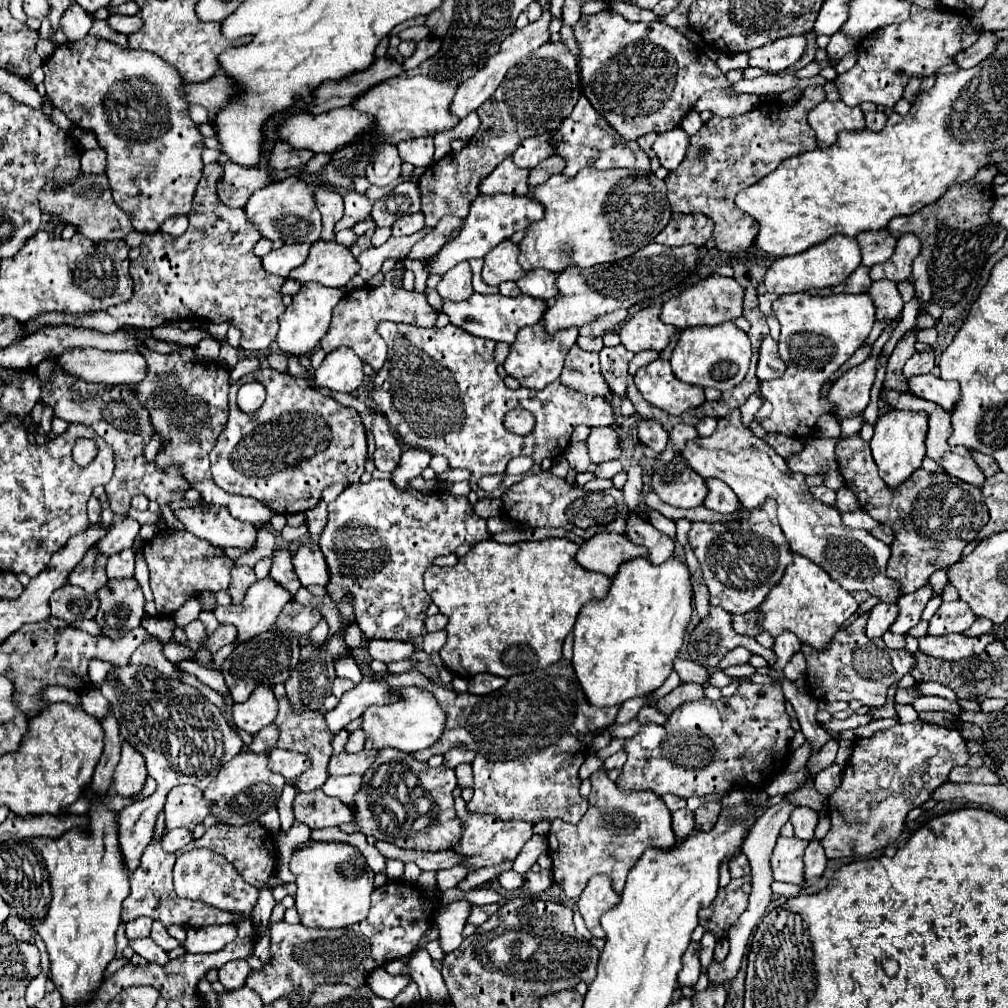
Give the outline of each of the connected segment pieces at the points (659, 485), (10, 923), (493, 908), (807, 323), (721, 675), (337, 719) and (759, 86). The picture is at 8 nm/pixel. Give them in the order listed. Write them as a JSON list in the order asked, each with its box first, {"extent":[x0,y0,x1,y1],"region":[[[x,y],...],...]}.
[{"extent":[651,456,707,508],"region":[[[675,456],[669,464],[659,464],[651,472],[651,488],[665,502],[675,508],[695,508],[707,496],[705,480],[685,466],[685,460]]]},{"extent":[5,914,33,942],"region":[[[11,914],[11,916],[5,920],[5,930],[7,930],[11,936],[15,936],[17,940],[23,940],[23,942],[29,942],[31,936],[33,936],[31,928],[29,928],[19,916],[15,916],[15,914]]]},{"extent":[469,904,499,926],"region":[[[487,904],[487,906],[473,906],[473,912],[469,916],[469,922],[479,926],[483,924],[489,916],[493,916],[499,910],[499,904]]]},{"extent":[761,292,877,440],"region":[[[805,292],[779,296],[773,302],[773,310],[781,322],[779,356],[787,364],[787,370],[777,380],[761,382],[761,394],[773,404],[773,412],[763,420],[763,426],[771,432],[803,440],[815,432],[819,416],[837,414],[837,406],[821,394],[821,388],[867,340],[877,310],[867,294],[809,296]]]},{"extent":[709,669,745,689],"region":[[[716,669],[710,672],[709,684],[719,687],[720,689],[726,685],[735,682],[736,684],[742,684],[745,682],[745,678],[735,678],[727,676],[722,670]]]},{"extent":[325,678,395,734],"region":[[[363,678],[361,684],[357,684],[351,692],[341,696],[339,704],[333,710],[325,712],[329,734],[339,734],[339,730],[343,730],[357,716],[361,716],[369,706],[393,702],[395,696],[389,690],[391,688],[385,682],[373,682],[369,678]]]},{"extent":[731,73,827,96],"region":[[[795,73],[784,76],[764,74],[754,79],[742,79],[741,82],[739,81],[731,86],[731,92],[733,94],[747,93],[756,94],[758,96],[779,94],[795,87],[799,87],[803,90],[809,86],[824,86],[826,81],[827,80],[819,74],[805,79],[798,79]]]}]

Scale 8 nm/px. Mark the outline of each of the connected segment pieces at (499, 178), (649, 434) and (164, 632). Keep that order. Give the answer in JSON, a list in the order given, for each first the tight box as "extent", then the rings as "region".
[{"extent":[479,158,529,194],"region":[[[505,158],[487,178],[481,180],[479,184],[479,192],[481,194],[527,194],[529,186],[527,186],[527,176],[529,170],[517,168],[513,166],[513,162],[509,158]]]},{"extent":[639,418,669,450],"region":[[[641,418],[639,420],[639,440],[645,444],[645,446],[649,446],[649,448],[653,448],[653,450],[665,450],[665,446],[667,446],[667,442],[669,442],[669,434],[667,434],[667,430],[661,426],[661,422],[659,420],[655,420],[655,418]]]},{"extent":[141,616,175,642],"region":[[[145,616],[143,622],[141,622],[141,626],[143,626],[149,634],[157,636],[161,642],[169,642],[169,640],[173,638],[175,622],[173,622],[171,616],[169,616],[169,618],[165,618],[165,616]]]}]

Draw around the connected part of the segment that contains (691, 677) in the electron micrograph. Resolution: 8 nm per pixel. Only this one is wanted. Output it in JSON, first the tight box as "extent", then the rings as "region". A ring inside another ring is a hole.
{"extent":[675,658,709,684],"region":[[[677,658],[675,660],[675,670],[677,670],[677,674],[681,676],[683,682],[699,682],[699,684],[705,684],[707,682],[707,676],[709,676],[709,672],[701,664],[695,664],[695,662],[683,660],[683,658]]]}

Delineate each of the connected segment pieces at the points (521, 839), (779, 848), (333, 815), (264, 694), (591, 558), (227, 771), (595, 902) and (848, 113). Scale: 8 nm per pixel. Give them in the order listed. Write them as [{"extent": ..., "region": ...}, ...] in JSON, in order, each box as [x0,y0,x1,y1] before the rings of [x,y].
[{"extent":[453,798,533,872],"region":[[[455,798],[455,812],[461,822],[461,838],[459,846],[453,846],[453,852],[463,856],[461,866],[467,866],[471,872],[503,864],[505,860],[515,860],[525,842],[529,842],[533,836],[529,822],[503,822],[495,814],[471,814],[463,798]]]},{"extent":[771,836,809,884],"region":[[[779,836],[773,856],[771,856],[771,870],[773,878],[791,884],[803,884],[803,850],[809,842],[799,838],[785,838]]]},{"extent":[293,790,351,828],"region":[[[323,790],[297,792],[293,814],[309,828],[327,828],[351,822],[351,808],[337,802],[337,798],[329,798]]]},{"extent":[233,686,277,734],"region":[[[257,686],[251,698],[243,704],[233,706],[233,720],[239,730],[247,734],[257,734],[277,716],[277,698],[267,686]]]},{"extent":[575,532,647,576],"region":[[[605,532],[583,542],[575,558],[585,570],[613,576],[619,564],[637,556],[647,556],[645,546],[633,544],[625,534]]]},{"extent":[203,750,285,826],"region":[[[249,750],[237,754],[231,762],[225,762],[221,766],[217,778],[203,792],[203,798],[213,800],[211,814],[217,818],[217,824],[243,826],[245,822],[251,822],[251,816],[253,820],[257,820],[267,810],[271,810],[281,798],[283,786],[285,786],[285,778],[267,768],[267,752],[255,754]]]},{"extent":[579,876,619,938],"region":[[[593,876],[587,882],[587,888],[579,896],[579,912],[589,928],[589,932],[595,938],[605,938],[605,932],[599,924],[599,918],[603,912],[611,910],[619,902],[619,894],[611,888],[611,878],[609,876]]]},{"extent":[809,102,863,148],"region":[[[821,102],[809,112],[809,124],[817,134],[817,146],[825,148],[837,140],[839,130],[863,130],[863,110],[845,106],[843,102]]]}]

